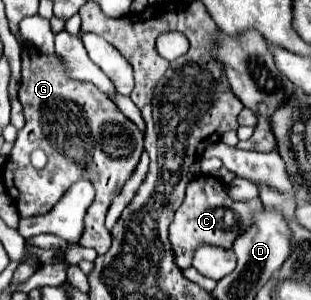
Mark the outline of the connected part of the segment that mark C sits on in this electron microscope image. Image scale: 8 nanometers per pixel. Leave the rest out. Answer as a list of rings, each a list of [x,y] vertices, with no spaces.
[[[196,176],[188,188],[182,206],[170,224],[170,244],[174,250],[174,260],[178,268],[188,268],[192,262],[192,252],[198,244],[208,242],[216,246],[230,246],[232,240],[250,226],[250,212],[262,208],[258,198],[248,202],[234,202],[226,194],[226,186],[212,176]]]

